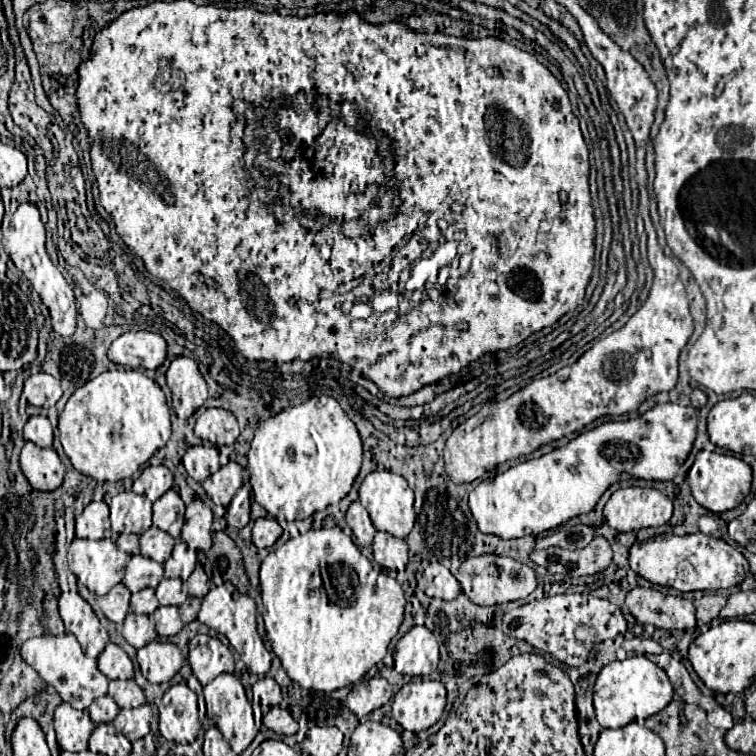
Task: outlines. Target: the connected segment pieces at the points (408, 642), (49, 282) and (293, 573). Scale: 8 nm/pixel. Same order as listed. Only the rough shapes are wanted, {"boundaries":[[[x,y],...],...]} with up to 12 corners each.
{"boundaries":[[[411,627],[393,651],[395,671],[423,677],[437,669],[439,643]],[[33,203],[11,217],[5,249],[51,313],[53,331],[75,333],[75,295],[45,251]],[[339,527],[265,557],[266,637],[303,689],[387,655],[401,585]]]}

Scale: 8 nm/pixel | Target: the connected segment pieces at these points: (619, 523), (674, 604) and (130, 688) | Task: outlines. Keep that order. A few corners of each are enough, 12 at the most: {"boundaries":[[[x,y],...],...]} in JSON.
{"boundaries":[[[617,489],[603,509],[611,529],[665,525],[673,503],[657,489]],[[635,587],[625,605],[643,625],[696,627],[693,601]],[[135,679],[109,681],[119,707],[141,707],[145,693]]]}

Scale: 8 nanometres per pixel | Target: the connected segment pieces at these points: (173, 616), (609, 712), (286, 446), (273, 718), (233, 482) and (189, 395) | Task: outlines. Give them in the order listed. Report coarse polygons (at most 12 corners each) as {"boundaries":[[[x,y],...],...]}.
{"boundaries":[[[159,607],[155,625],[159,637],[177,635],[183,629],[177,607]],[[647,657],[605,665],[595,681],[601,727],[667,707],[673,687]],[[333,397],[259,423],[247,471],[269,515],[339,503],[361,469]],[[275,706],[262,724],[278,735],[292,736],[298,723],[287,709]],[[229,461],[205,479],[215,505],[227,507],[241,485],[243,467]],[[189,357],[167,369],[173,411],[191,417],[207,399],[207,383]]]}

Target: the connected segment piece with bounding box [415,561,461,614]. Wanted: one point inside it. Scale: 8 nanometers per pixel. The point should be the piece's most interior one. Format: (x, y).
(437, 581)

